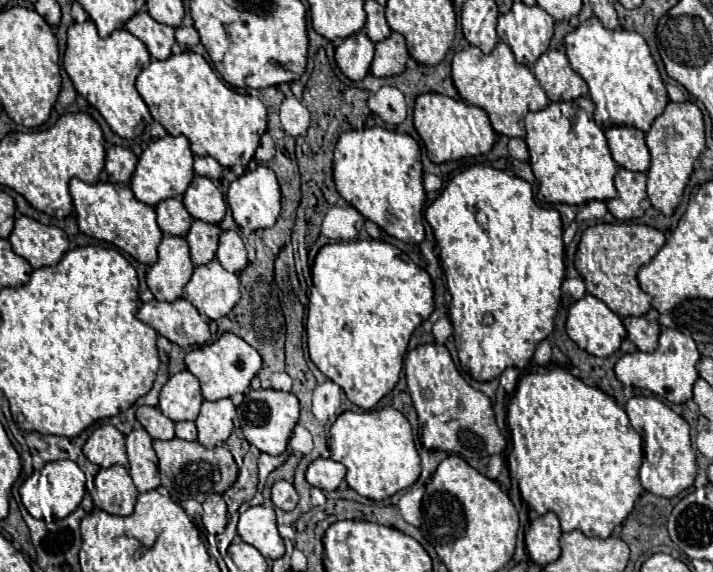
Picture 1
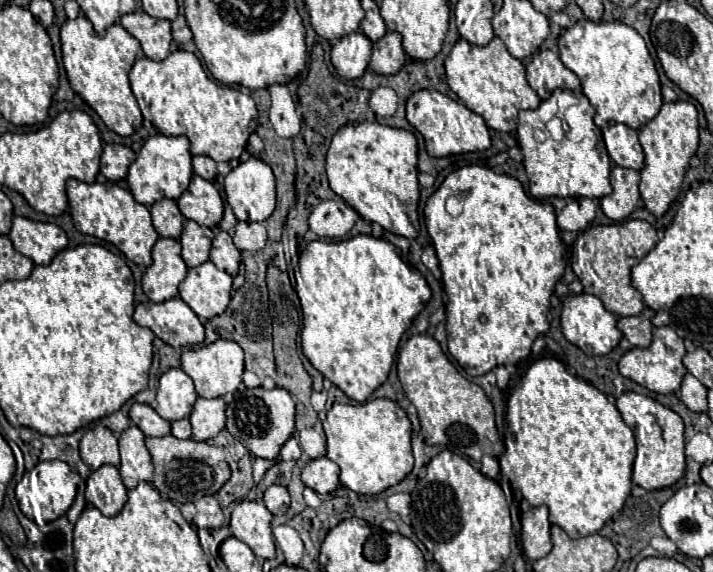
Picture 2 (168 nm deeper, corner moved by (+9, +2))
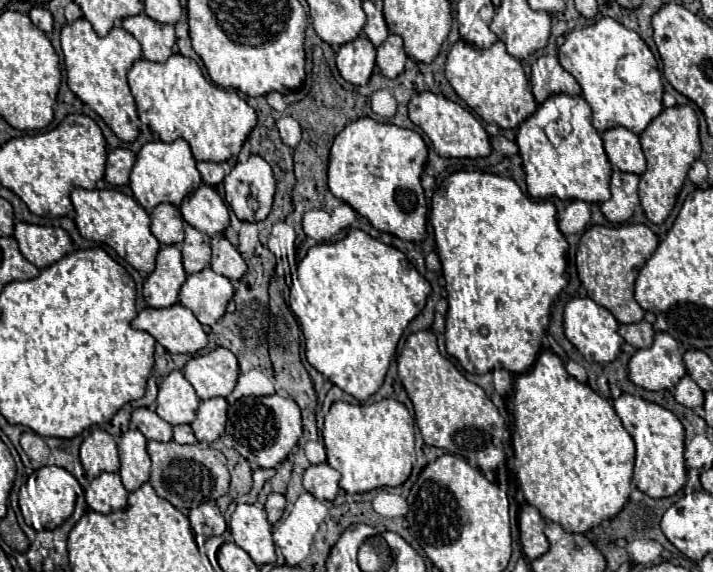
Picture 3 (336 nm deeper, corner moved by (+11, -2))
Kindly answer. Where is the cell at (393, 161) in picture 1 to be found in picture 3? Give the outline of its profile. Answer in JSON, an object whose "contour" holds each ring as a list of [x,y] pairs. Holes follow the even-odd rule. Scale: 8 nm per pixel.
{"contour":[[[359,118],[345,126],[333,142],[329,158],[329,190],[347,202],[357,214],[365,216],[373,228],[399,236],[405,242],[423,242],[427,238],[427,202],[421,188],[421,172],[427,162],[427,144],[409,128],[383,124],[373,118]]]}

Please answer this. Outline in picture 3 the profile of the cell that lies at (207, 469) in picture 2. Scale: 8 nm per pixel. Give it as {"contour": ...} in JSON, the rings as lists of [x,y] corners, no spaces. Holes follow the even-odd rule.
{"contour":[[[151,440],[147,444],[147,452],[153,462],[149,484],[155,488],[155,492],[161,498],[169,500],[175,508],[183,512],[197,508],[203,502],[213,502],[229,490],[229,470],[225,466],[227,460],[223,452],[215,448],[201,448],[197,444],[183,446],[173,440],[171,442]]]}

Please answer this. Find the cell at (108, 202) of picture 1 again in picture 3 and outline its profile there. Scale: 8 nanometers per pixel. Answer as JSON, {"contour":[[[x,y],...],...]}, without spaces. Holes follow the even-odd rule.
{"contour":[[[73,188],[71,202],[75,208],[75,224],[83,238],[111,246],[127,264],[131,264],[141,274],[151,274],[155,270],[155,258],[159,252],[159,240],[151,234],[151,220],[143,206],[119,192],[119,190],[85,190]]]}

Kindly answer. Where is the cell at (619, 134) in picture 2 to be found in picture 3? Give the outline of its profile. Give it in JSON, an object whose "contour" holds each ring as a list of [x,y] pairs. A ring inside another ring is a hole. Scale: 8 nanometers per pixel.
{"contour":[[[611,128],[601,134],[605,152],[615,170],[643,174],[645,172],[645,154],[639,144],[639,136],[627,128]]]}

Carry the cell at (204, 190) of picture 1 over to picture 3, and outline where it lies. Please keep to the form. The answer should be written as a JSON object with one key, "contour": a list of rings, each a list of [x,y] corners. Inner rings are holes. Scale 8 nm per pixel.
{"contour":[[[201,186],[181,204],[181,214],[187,224],[205,232],[207,236],[225,232],[229,226],[229,210],[221,196],[211,186]]]}

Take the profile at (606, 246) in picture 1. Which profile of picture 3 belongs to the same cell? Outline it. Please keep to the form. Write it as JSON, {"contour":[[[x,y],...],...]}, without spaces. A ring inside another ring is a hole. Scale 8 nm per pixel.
{"contour":[[[645,224],[620,226],[591,226],[579,242],[576,253],[576,269],[587,296],[599,306],[607,308],[621,324],[641,322],[643,308],[633,296],[633,286],[643,264],[653,256],[659,240]]]}

